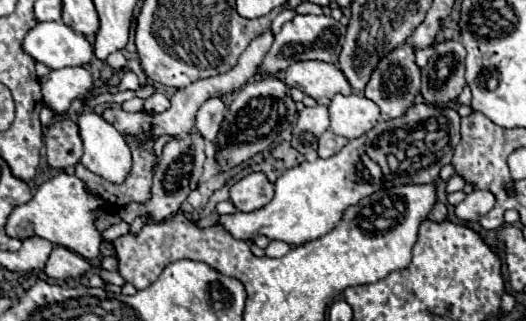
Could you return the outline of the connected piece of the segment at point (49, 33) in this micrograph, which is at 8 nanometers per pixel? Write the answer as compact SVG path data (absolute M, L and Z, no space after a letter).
M62 21L38 23L34 29L28 31L22 49L50 69L86 65L94 57L88 39L72 31Z

